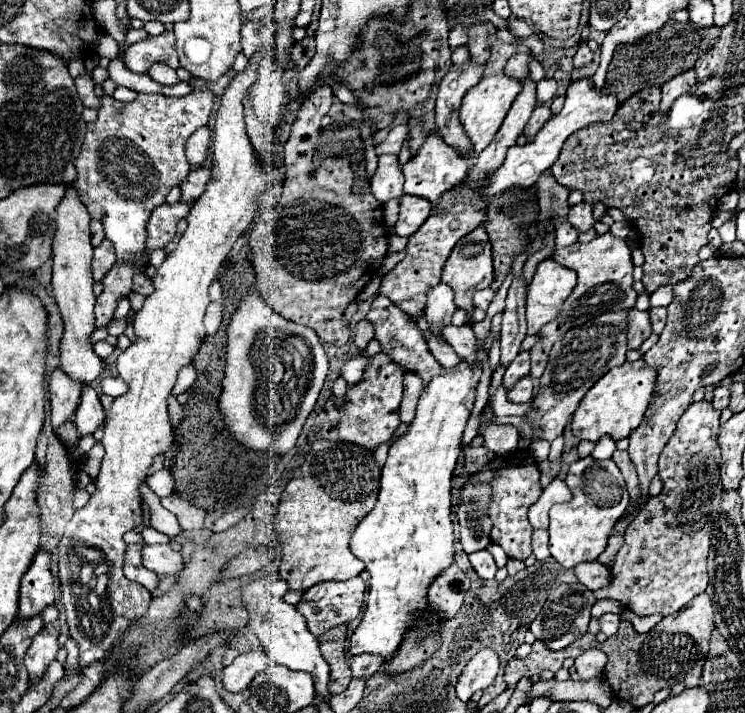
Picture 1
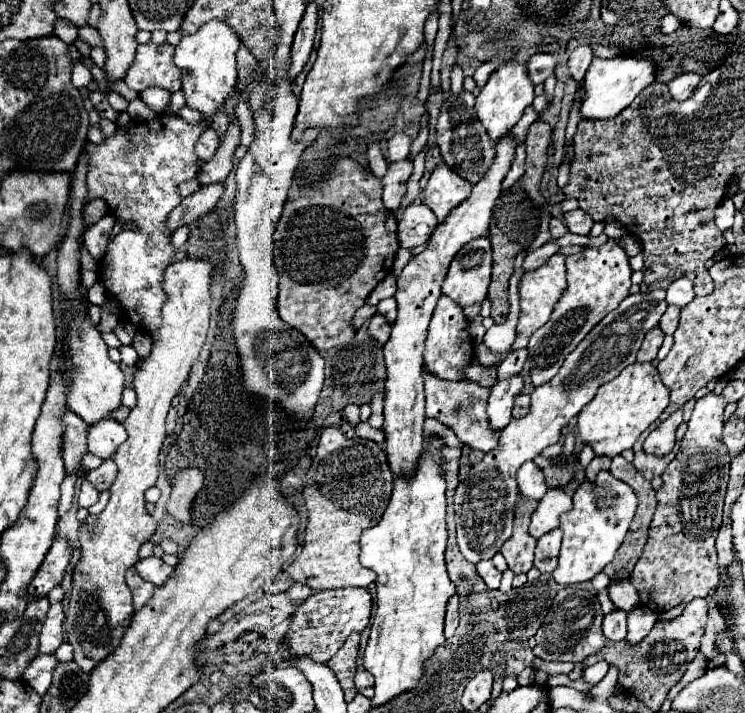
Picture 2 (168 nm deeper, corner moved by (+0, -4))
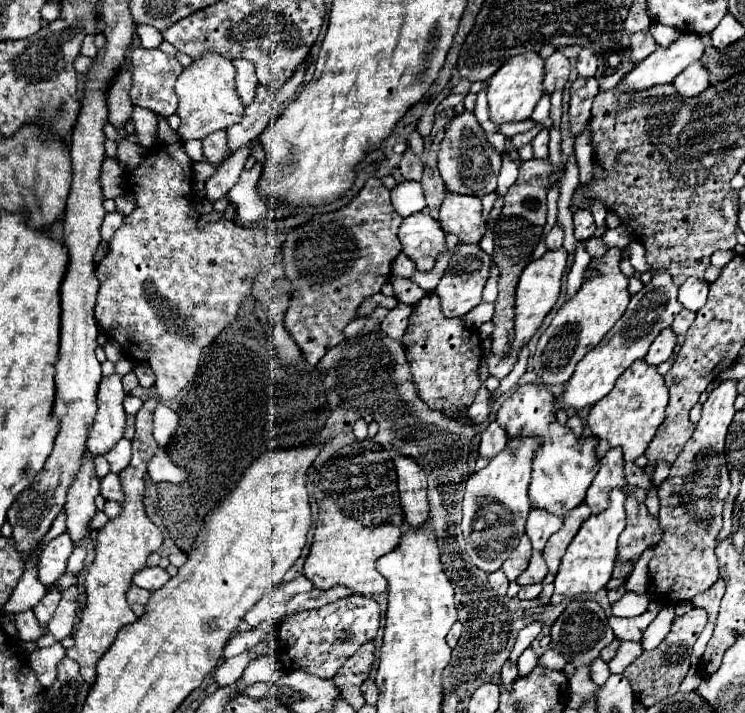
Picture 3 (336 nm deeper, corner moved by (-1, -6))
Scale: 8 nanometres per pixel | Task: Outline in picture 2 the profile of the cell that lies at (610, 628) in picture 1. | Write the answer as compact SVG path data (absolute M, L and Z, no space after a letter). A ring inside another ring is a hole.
M611 611L603 619L603 633L611 641L621 641L627 635L627 613L625 611Z

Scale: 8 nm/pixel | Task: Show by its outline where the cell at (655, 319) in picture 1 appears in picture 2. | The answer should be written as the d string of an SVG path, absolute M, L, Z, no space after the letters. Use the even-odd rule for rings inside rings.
M669 305L669 309L665 311L665 315L661 317L659 327L663 329L665 335L673 335L673 333L675 333L675 329L677 329L677 325L679 325L679 311L681 311L681 307Z

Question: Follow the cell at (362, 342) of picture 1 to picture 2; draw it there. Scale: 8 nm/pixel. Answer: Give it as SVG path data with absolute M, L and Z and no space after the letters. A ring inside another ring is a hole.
M379 313L373 315L371 323L369 323L369 335L375 337L379 343L387 343L387 339L391 335L391 323Z

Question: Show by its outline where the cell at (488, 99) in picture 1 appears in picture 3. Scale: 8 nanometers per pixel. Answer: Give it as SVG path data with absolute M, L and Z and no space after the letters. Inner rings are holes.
M526 53L518 55L510 61L506 61L488 81L488 111L490 119L496 125L504 123L514 123L514 121L526 121L530 119L536 103L540 101L544 89L542 89L542 79L544 79L544 59L540 59L538 53Z

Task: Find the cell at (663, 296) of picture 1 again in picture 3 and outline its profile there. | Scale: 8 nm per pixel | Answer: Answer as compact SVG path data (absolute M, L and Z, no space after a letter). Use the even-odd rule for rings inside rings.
M694 277L686 279L678 289L678 301L684 305L684 309L690 311L698 311L706 303L706 295L708 295L708 283Z

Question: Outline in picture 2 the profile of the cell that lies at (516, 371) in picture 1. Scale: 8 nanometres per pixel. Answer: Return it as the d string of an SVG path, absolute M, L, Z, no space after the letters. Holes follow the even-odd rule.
M515 375L507 381L497 381L497 385L491 389L491 397L489 397L489 405L487 405L491 429L501 431L501 429L505 429L505 425L509 425L513 401L521 393L521 387L523 387L523 377Z

